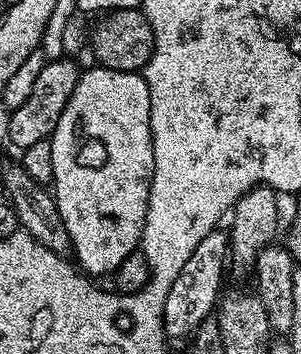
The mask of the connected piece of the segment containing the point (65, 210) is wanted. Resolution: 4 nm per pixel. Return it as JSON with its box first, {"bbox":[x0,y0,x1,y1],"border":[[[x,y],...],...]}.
{"bbox":[50,67,154,279],"border":[[[103,67],[95,68],[88,70],[85,68],[81,72],[78,83],[74,87],[74,95],[70,95],[70,103],[66,103],[66,111],[62,111],[62,119],[58,119],[58,127],[50,138],[54,151],[54,175],[52,176],[51,188],[54,190],[56,206],[68,232],[68,244],[71,252],[73,254],[76,252],[75,264],[92,279],[97,279],[96,277],[102,276],[103,273],[112,275],[122,263],[122,259],[137,252],[140,236],[146,223],[150,183],[154,175],[154,151],[152,150],[152,132],[150,131],[150,91],[146,87],[143,76],[139,72],[127,73]]]}

